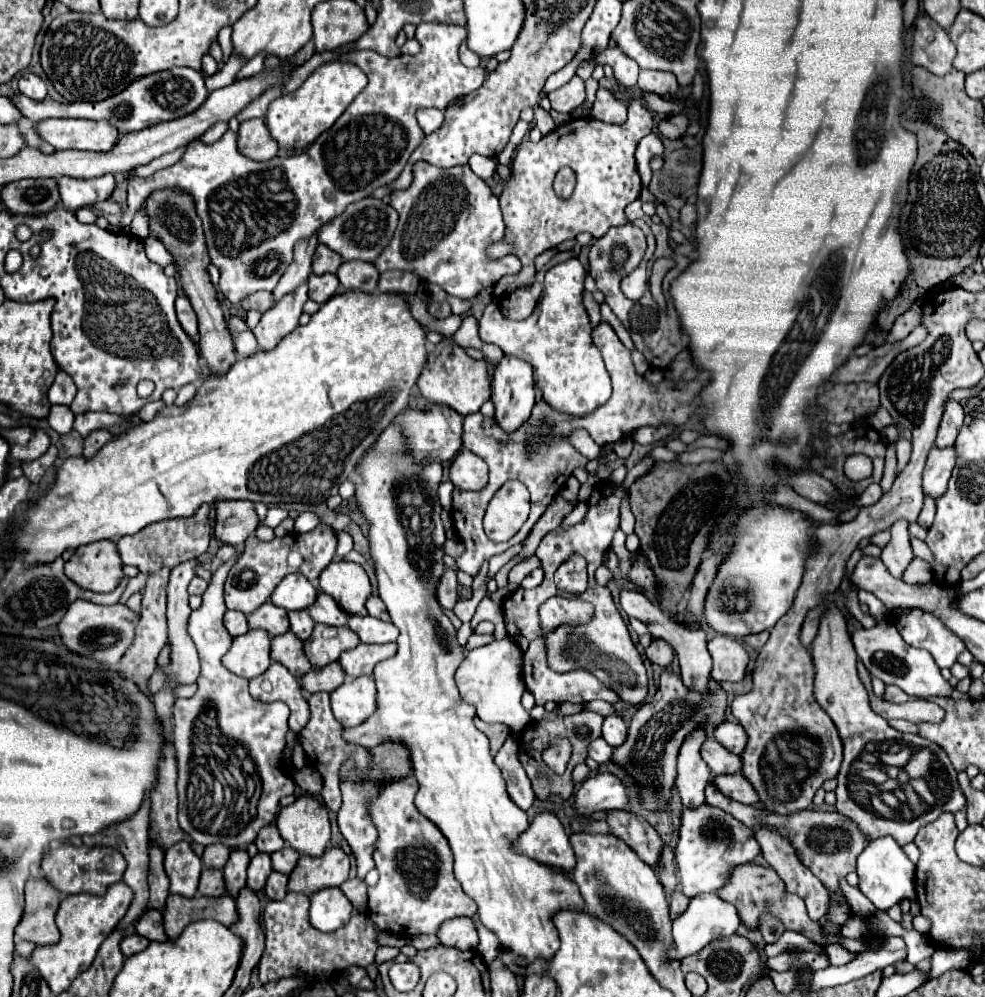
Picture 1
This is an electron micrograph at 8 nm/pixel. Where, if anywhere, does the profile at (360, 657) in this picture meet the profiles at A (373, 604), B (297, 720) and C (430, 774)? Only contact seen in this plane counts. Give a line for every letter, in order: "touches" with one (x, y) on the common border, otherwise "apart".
A: apart
B: apart
C: touches (385, 659)

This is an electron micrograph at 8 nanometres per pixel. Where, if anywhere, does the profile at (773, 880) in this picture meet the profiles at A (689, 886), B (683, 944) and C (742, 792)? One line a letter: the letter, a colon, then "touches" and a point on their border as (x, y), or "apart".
A: touches (732, 873)
B: touches (732, 903)
C: apart

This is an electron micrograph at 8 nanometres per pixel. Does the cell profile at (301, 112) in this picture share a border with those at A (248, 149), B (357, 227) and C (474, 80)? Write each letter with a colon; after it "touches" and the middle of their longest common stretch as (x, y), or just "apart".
A: touches (270, 134)
B: apart
C: touches (347, 105)

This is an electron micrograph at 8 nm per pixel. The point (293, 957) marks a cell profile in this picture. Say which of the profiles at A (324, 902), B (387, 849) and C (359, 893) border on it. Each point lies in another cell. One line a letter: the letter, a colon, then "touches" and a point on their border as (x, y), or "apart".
A: touches (318, 928)
B: touches (374, 922)
C: touches (360, 912)

